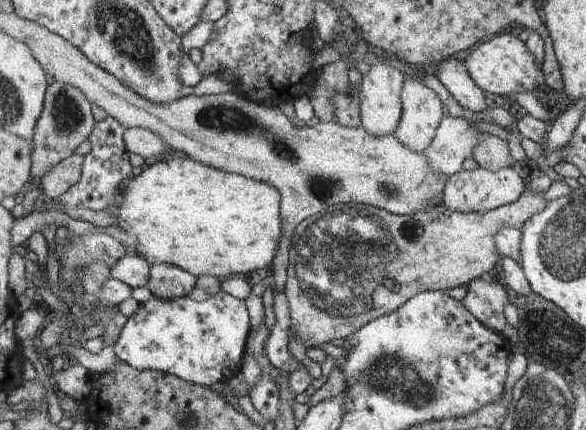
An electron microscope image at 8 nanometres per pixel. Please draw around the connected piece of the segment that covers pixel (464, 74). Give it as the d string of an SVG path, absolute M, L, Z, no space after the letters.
M447 59L438 65L437 77L464 110L486 113L491 109L487 94L469 77L464 61Z

